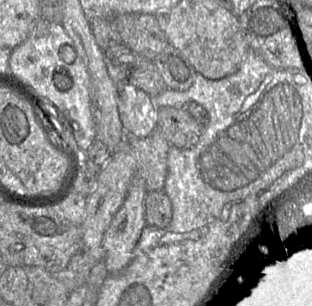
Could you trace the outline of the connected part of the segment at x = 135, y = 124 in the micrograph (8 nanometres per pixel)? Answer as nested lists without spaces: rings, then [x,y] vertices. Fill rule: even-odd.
[[[119,85],[118,113],[128,136],[146,138],[157,130],[156,107],[144,91],[129,85]]]

